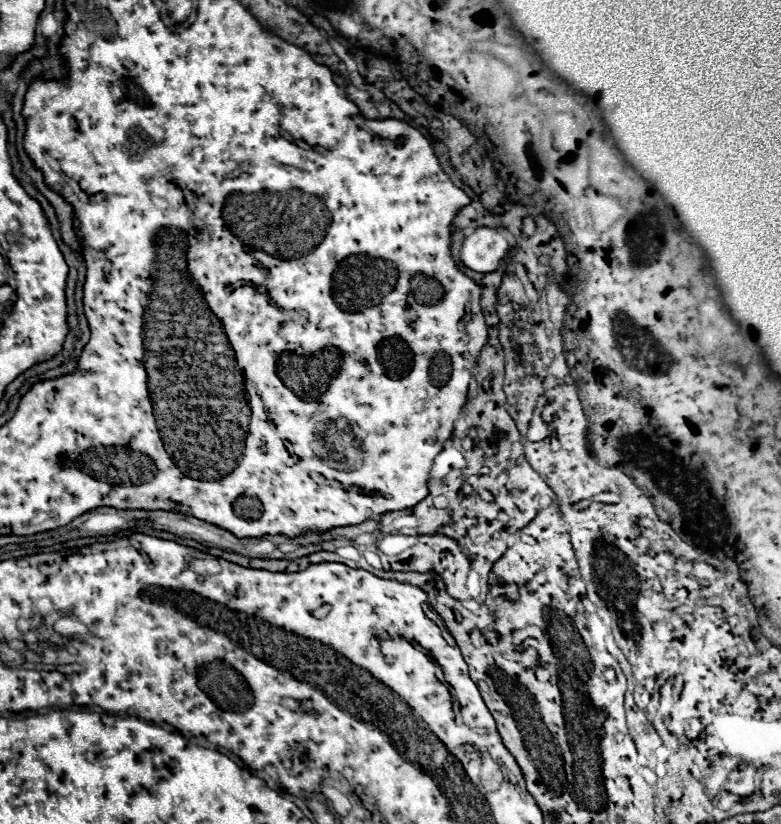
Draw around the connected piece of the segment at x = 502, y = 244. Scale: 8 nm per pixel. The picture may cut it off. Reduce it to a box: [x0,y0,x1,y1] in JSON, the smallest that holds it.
[460,227,510,273]

